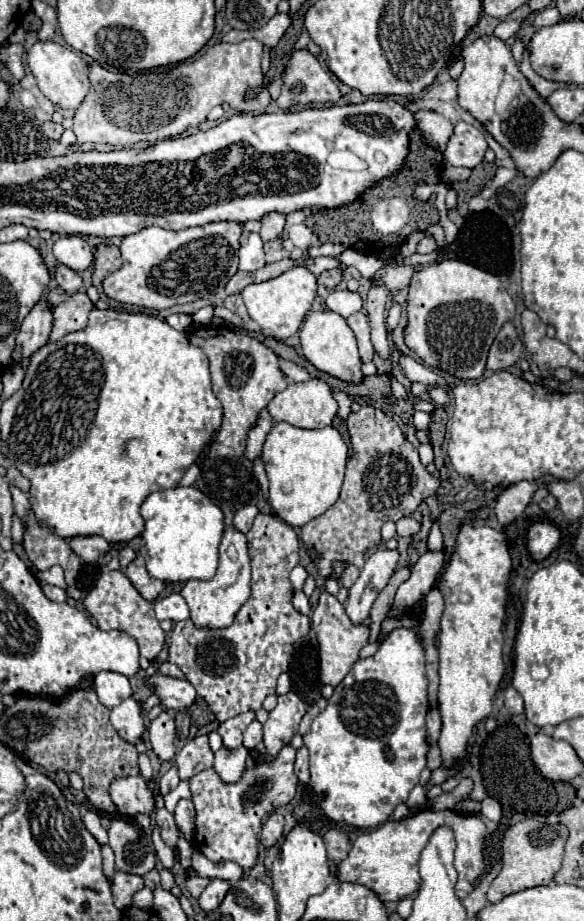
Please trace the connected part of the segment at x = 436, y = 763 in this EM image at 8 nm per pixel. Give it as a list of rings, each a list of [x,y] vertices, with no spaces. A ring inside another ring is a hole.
[[[437,743],[434,745],[430,744],[430,748],[427,754],[427,767],[432,771],[435,770],[442,765],[442,760],[440,757],[440,749]]]

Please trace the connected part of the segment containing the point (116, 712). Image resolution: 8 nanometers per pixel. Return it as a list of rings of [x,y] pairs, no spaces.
[[[128,697],[118,707],[110,711],[110,723],[126,743],[140,743],[144,737],[144,719],[140,715],[140,705]]]

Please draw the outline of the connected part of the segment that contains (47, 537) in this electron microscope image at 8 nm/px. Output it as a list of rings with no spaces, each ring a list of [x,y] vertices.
[[[32,511],[28,515],[28,523],[26,523],[24,549],[36,569],[46,571],[52,565],[60,565],[66,573],[68,585],[76,583],[76,577],[80,573],[80,565],[82,565],[80,557],[70,549],[66,539],[58,537],[48,527],[38,525]]]

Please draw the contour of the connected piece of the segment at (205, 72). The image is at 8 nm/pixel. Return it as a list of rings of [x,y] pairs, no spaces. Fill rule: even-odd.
[[[255,39],[238,44],[220,42],[198,59],[186,60],[168,71],[154,69],[136,75],[106,71],[94,63],[90,67],[90,93],[74,115],[72,131],[76,135],[76,143],[104,143],[114,147],[154,145],[156,141],[184,133],[188,127],[200,125],[210,109],[222,103],[228,103],[238,113],[264,111],[272,103],[272,97],[268,87],[264,87],[262,71],[258,71],[263,47]],[[220,53],[224,53],[224,57],[220,57]],[[254,87],[260,87],[260,93],[256,99],[250,99],[248,107],[246,93]]]

